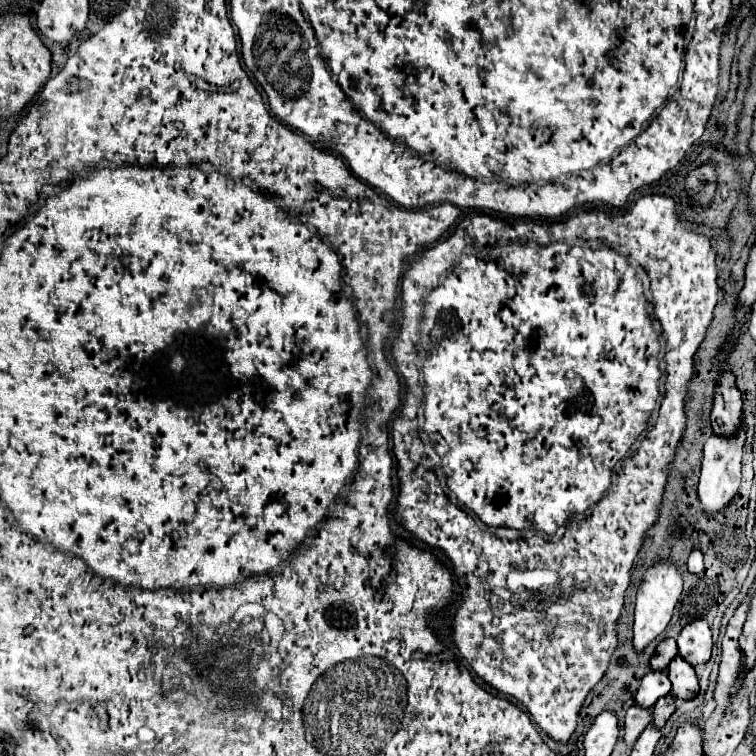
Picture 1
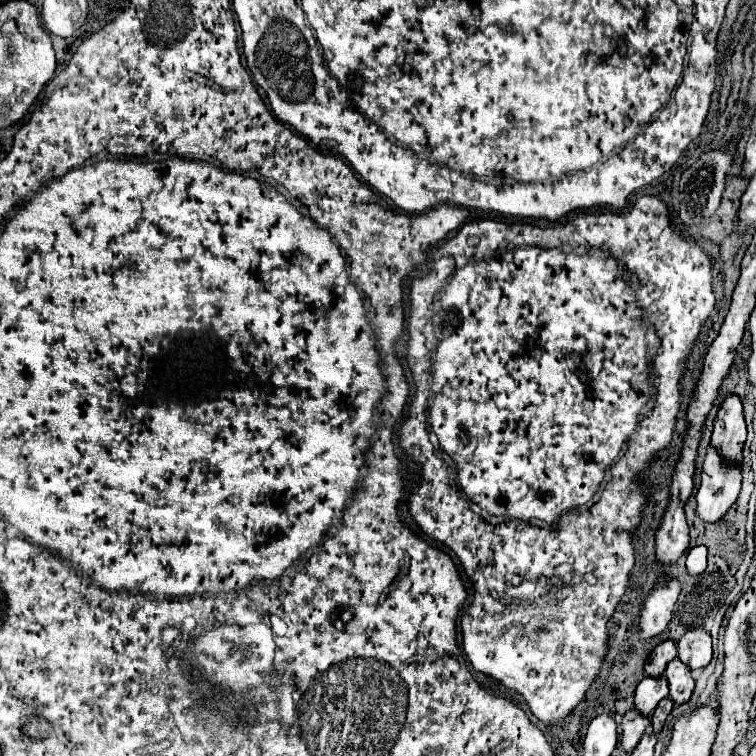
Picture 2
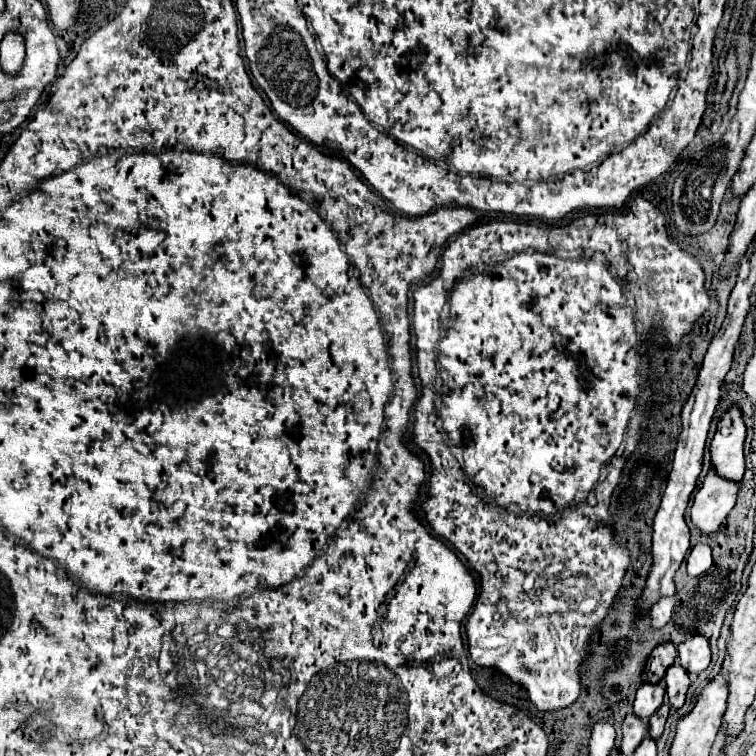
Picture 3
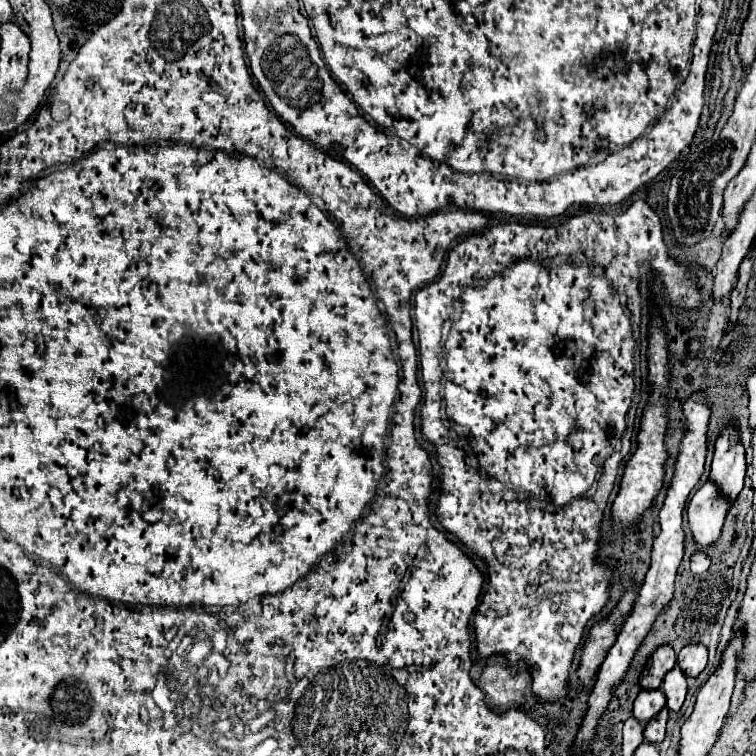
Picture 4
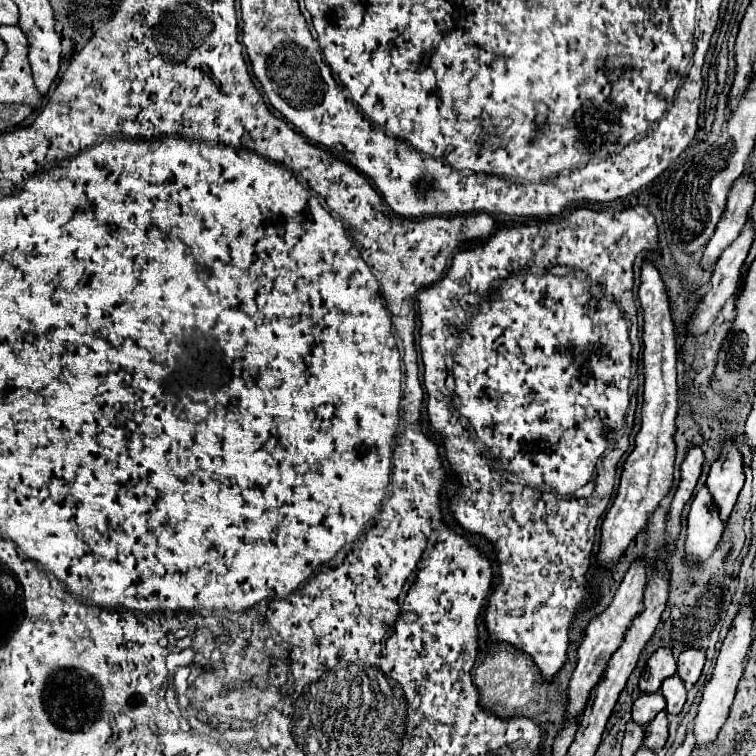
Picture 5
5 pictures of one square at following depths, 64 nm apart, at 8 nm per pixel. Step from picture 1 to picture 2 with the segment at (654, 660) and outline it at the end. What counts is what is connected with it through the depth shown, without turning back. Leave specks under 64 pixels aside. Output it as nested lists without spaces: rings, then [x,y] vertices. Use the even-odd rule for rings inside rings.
[[[666,640],[666,642],[658,644],[652,650],[652,654],[650,654],[650,658],[648,658],[646,666],[644,666],[646,676],[662,676],[668,662],[672,662],[676,656],[678,656],[678,652],[676,652],[676,644],[672,640]]]

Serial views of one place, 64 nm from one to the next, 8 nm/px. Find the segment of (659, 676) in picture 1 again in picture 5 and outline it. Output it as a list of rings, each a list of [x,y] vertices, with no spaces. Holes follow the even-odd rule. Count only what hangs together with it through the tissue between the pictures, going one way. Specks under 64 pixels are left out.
[[[654,692],[654,694],[642,694],[636,702],[634,702],[634,708],[632,708],[632,720],[640,726],[646,726],[648,722],[652,722],[656,718],[658,712],[662,712],[666,706],[664,698],[660,692]]]

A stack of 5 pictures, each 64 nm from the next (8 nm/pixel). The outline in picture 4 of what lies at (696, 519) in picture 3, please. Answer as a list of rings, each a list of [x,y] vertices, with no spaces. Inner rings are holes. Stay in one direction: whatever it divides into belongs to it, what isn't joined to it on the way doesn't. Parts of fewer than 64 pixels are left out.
[[[706,482],[700,490],[696,490],[688,506],[688,524],[700,550],[708,550],[720,538],[728,510],[728,502],[718,496],[712,482]]]

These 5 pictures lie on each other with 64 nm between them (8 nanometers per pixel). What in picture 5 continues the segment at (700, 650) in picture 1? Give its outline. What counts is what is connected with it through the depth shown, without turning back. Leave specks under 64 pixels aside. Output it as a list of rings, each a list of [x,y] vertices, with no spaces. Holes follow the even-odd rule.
[[[684,650],[678,656],[678,676],[680,680],[684,680],[684,684],[692,686],[698,682],[700,674],[702,674],[702,666],[704,666],[704,652],[700,650]]]

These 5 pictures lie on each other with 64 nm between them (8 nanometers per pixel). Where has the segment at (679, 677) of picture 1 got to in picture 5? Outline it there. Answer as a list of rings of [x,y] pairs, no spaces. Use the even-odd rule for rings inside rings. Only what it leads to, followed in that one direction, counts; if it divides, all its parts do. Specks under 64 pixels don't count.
[[[670,676],[668,680],[662,682],[660,688],[664,700],[666,700],[666,712],[668,714],[680,714],[684,700],[686,700],[686,690],[684,690],[684,682],[678,676]]]

